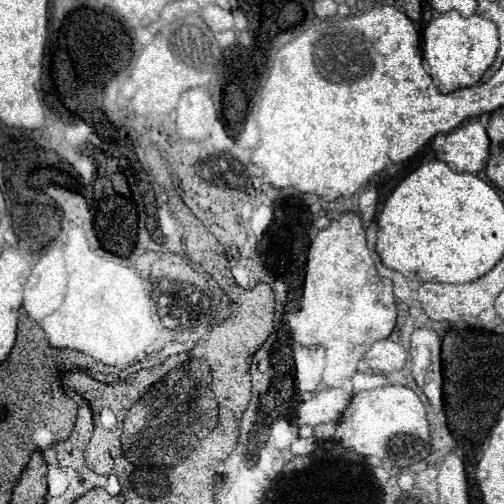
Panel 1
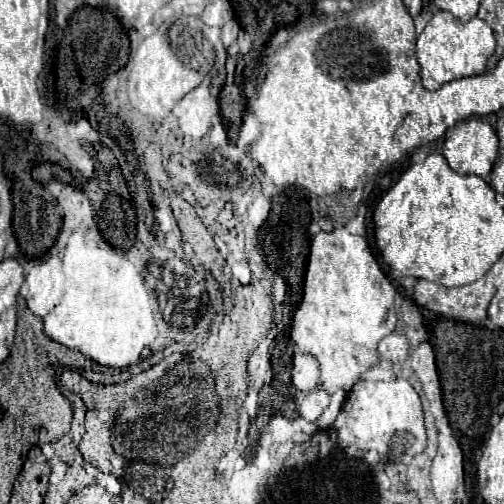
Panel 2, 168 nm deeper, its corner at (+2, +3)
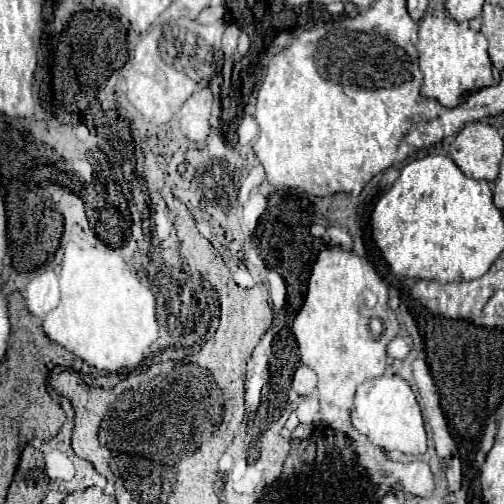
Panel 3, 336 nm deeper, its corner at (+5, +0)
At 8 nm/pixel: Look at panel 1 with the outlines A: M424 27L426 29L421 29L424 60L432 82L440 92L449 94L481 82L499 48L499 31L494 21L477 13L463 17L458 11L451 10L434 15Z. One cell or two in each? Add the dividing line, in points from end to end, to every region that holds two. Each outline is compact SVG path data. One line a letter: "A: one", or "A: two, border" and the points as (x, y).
A: one

